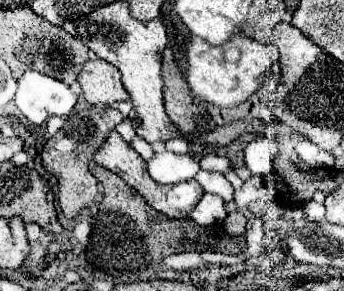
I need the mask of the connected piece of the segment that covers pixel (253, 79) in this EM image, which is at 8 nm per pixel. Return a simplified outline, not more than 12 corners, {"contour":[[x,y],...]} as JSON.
{"contour":[[241,32],[213,46],[193,38],[187,82],[237,106],[280,77],[279,52]]}

